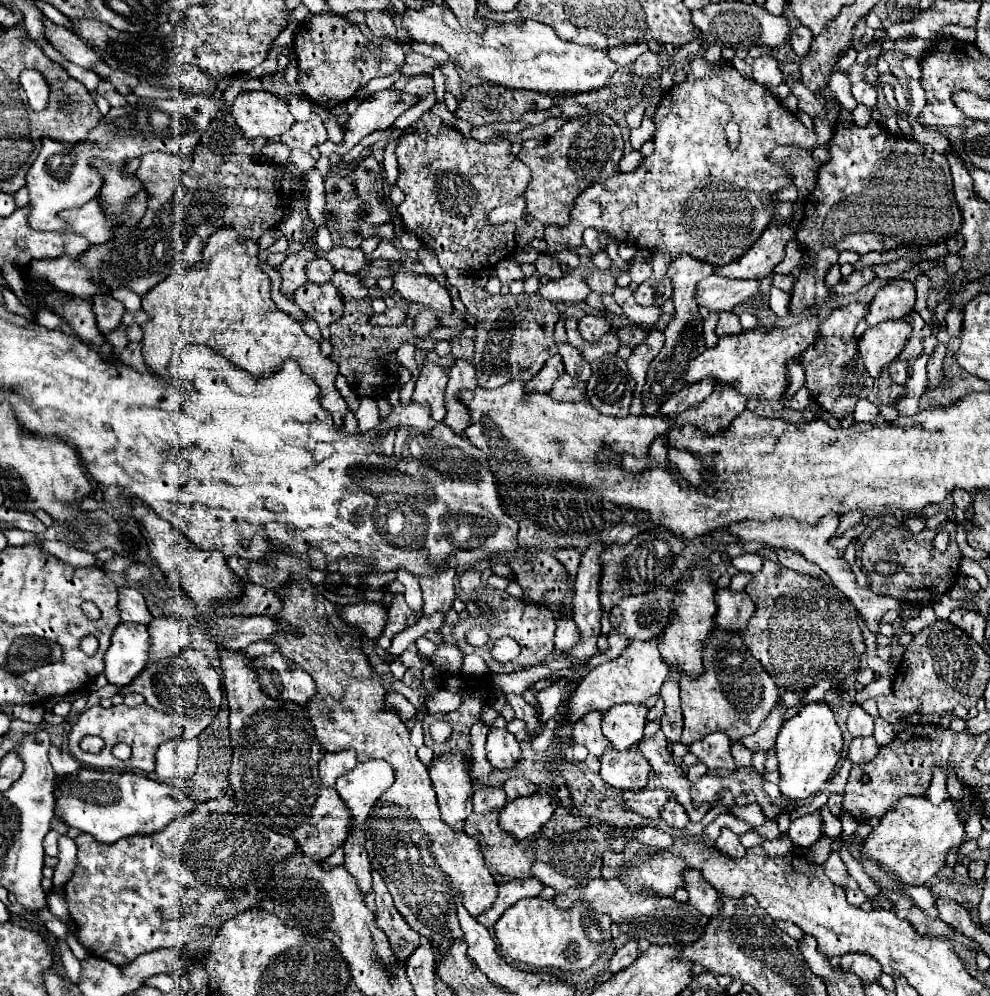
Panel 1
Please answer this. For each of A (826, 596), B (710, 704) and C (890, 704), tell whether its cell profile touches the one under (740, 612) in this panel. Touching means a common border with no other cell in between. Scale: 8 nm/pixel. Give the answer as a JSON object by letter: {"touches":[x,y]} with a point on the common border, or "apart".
{"A":{"touches":[754,609]},"B":{"touches":[728,630]},"C":"apart"}

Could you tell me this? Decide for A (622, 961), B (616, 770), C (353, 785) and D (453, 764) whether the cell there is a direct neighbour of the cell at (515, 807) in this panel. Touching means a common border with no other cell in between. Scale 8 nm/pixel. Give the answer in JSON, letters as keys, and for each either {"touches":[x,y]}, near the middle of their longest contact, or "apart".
{"A":"apart","B":"apart","C":"apart","D":"apart"}

